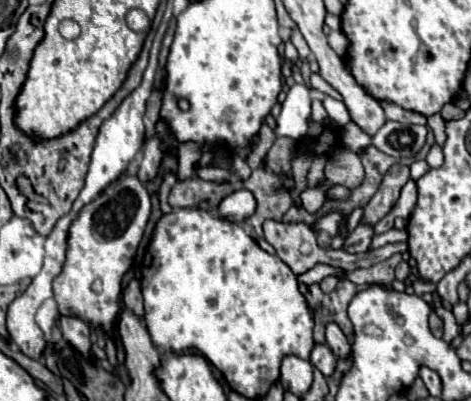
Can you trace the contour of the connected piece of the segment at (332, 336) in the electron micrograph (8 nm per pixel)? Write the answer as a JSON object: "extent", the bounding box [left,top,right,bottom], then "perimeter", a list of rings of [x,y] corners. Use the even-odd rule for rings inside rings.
{"extent":[325,323,351,357],"perimeter":[[[327,323],[327,327],[325,327],[325,339],[327,339],[327,345],[331,347],[331,351],[337,357],[347,357],[347,353],[351,351],[351,347],[347,343],[347,337],[343,335],[343,331],[339,329],[337,323]]]}

